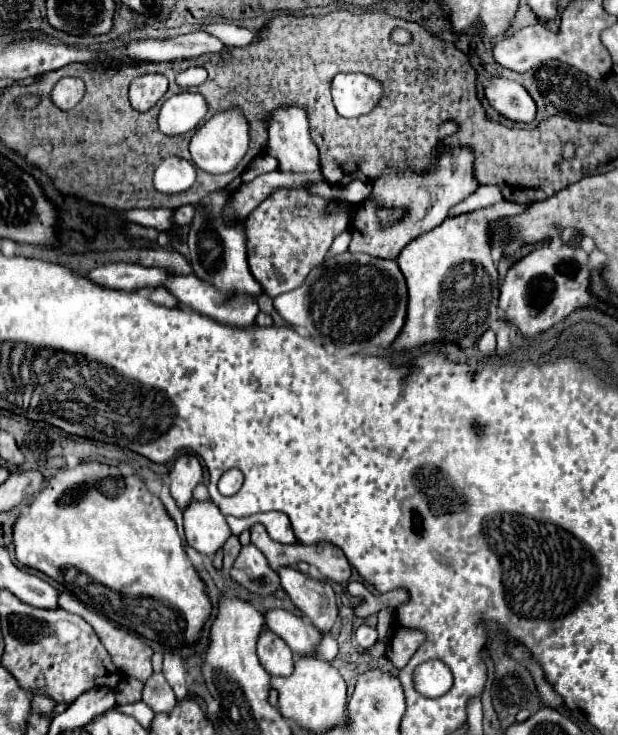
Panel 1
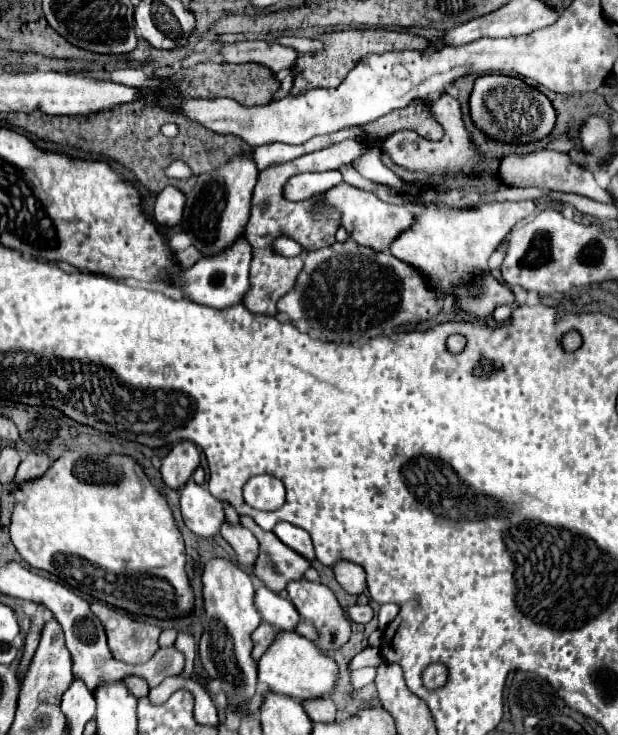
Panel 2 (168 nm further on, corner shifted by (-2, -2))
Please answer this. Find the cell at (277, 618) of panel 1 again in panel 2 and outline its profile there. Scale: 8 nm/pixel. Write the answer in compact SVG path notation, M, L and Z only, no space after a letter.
M259 586L255 592L255 606L261 618L273 624L277 630L295 630L297 622L301 620L295 606L281 598L277 592L269 590L267 586Z

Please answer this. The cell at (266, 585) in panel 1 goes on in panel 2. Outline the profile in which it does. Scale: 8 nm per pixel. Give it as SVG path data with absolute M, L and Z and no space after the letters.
M223 520L221 536L233 546L239 564L247 564L247 566L255 564L259 546L257 546L255 536L247 528L243 528L241 524L229 524L227 520Z

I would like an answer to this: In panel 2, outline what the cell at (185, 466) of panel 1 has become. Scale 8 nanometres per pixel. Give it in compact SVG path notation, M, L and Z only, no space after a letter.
M189 440L177 442L161 458L161 476L169 488L179 490L199 466L199 450Z

